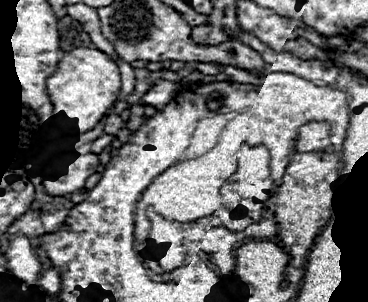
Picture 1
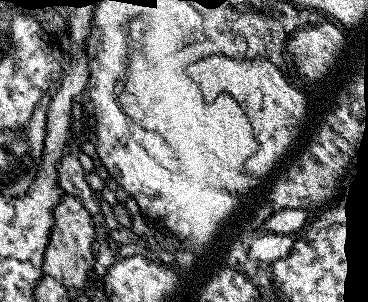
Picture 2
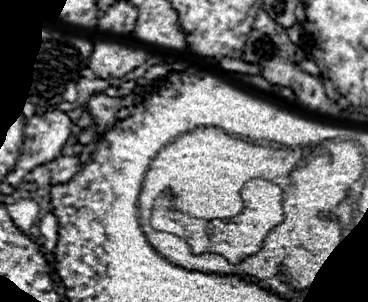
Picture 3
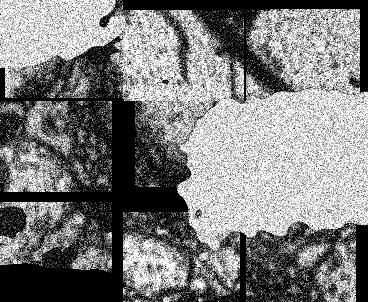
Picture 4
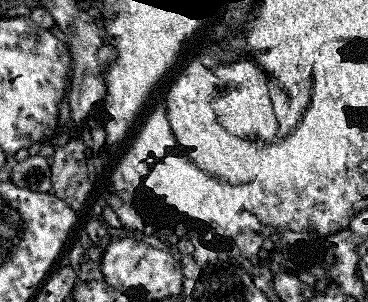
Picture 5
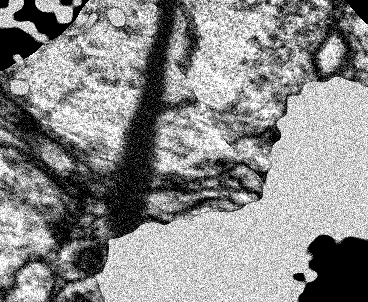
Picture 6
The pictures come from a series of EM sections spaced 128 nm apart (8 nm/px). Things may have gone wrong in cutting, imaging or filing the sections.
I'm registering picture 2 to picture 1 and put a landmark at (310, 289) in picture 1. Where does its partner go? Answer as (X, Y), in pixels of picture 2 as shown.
(326, 8)

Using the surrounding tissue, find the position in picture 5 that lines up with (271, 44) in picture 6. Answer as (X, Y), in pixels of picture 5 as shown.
(342, 172)

